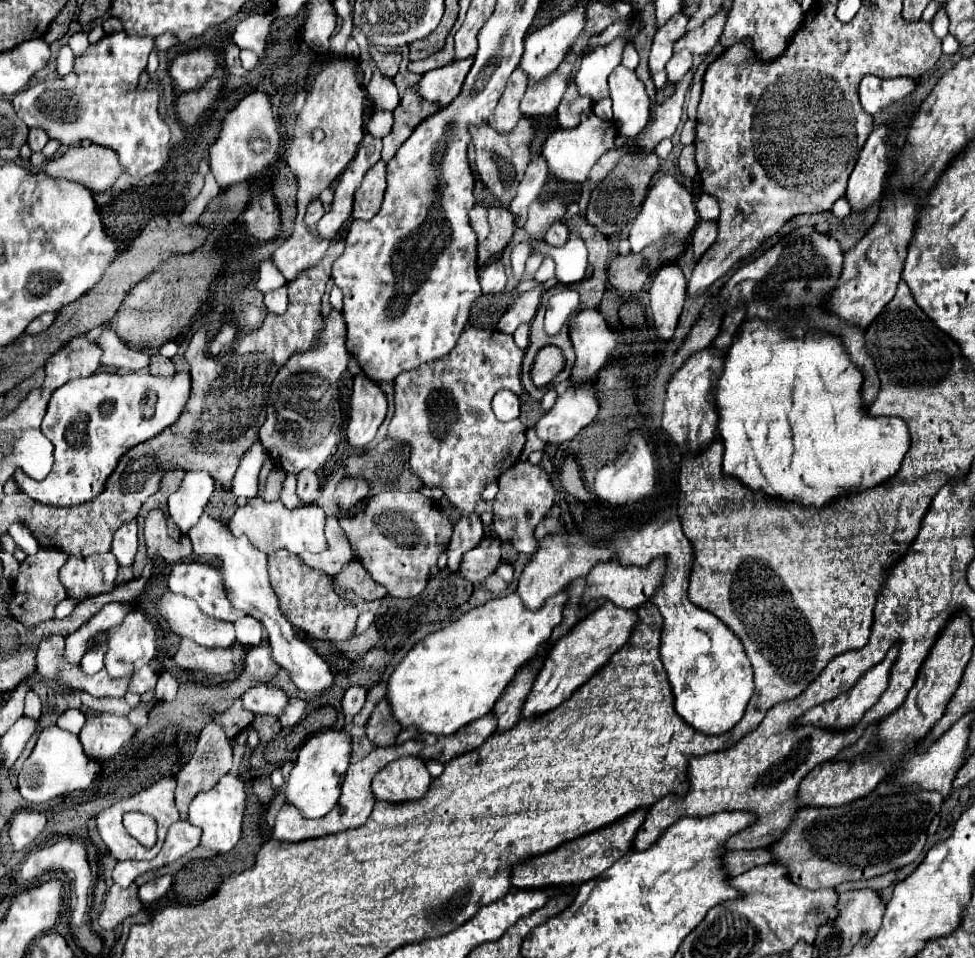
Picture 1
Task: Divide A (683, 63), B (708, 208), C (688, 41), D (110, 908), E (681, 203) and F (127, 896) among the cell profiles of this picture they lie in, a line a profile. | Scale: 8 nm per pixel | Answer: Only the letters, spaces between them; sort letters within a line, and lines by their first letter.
A
B
C
D F
E

